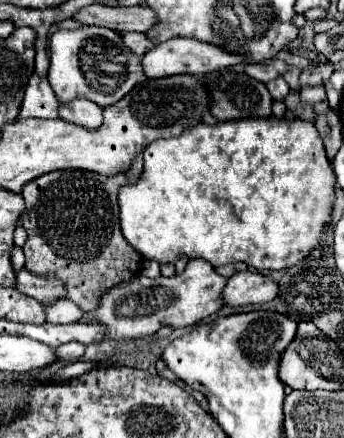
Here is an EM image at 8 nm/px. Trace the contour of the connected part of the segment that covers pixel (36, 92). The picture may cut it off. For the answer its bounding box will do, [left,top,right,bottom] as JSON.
[18,75,58,119]

